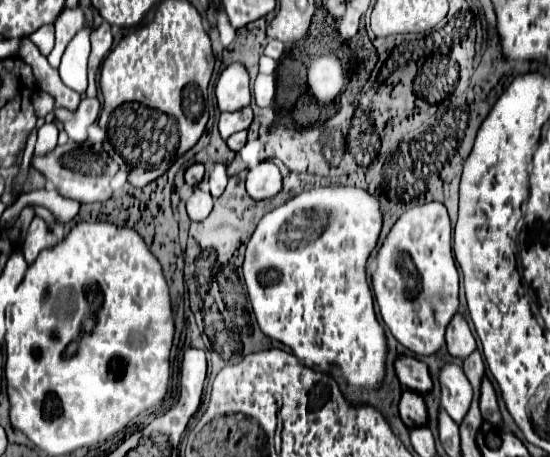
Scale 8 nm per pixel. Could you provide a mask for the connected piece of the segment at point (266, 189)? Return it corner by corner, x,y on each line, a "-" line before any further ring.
260,162
258,166
250,168
246,178
246,190
254,200
274,198
282,192
282,174
276,164

